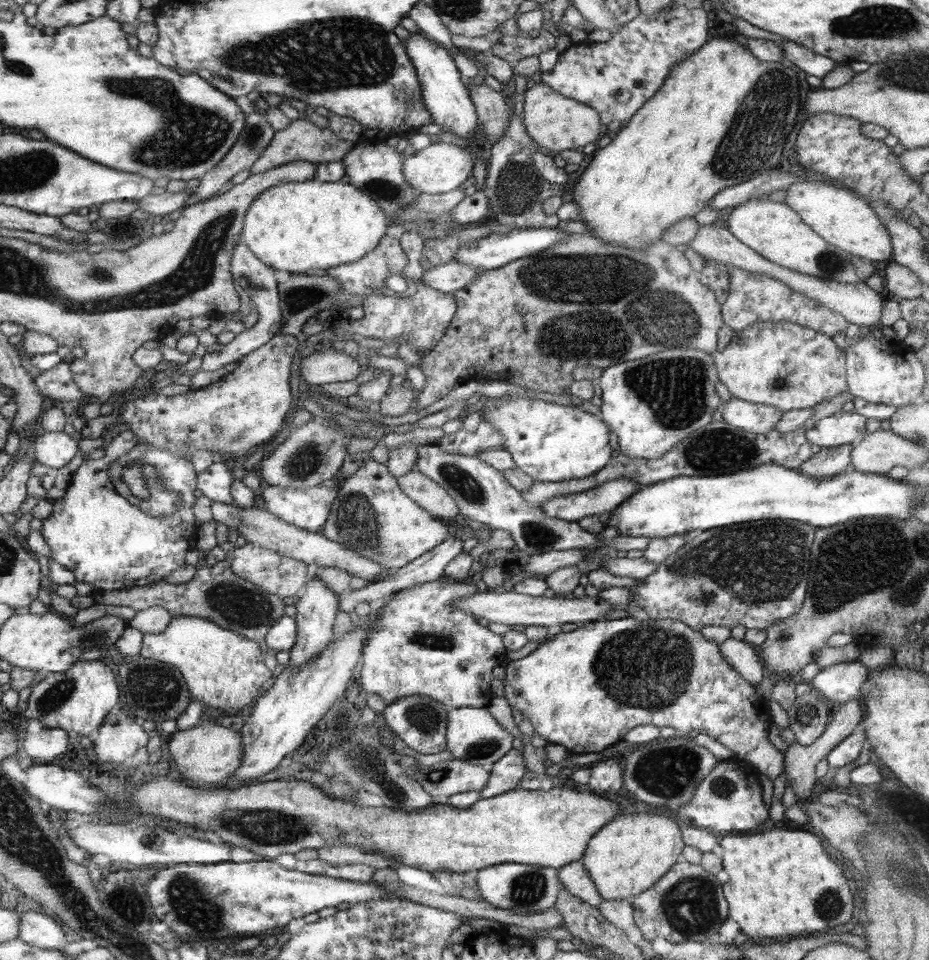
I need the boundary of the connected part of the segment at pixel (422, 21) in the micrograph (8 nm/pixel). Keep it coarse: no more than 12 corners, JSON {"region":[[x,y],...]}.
{"region":[[418,3],[408,18],[449,52],[454,36],[430,6]]}

